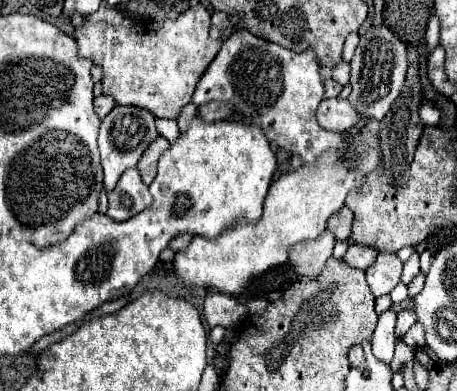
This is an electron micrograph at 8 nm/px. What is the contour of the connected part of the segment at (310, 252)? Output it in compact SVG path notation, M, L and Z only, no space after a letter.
M324 231L320 237L312 241L298 243L290 249L288 263L294 267L294 273L302 277L316 279L316 275L322 271L324 263L332 257L332 249L336 245L336 239L330 231Z

